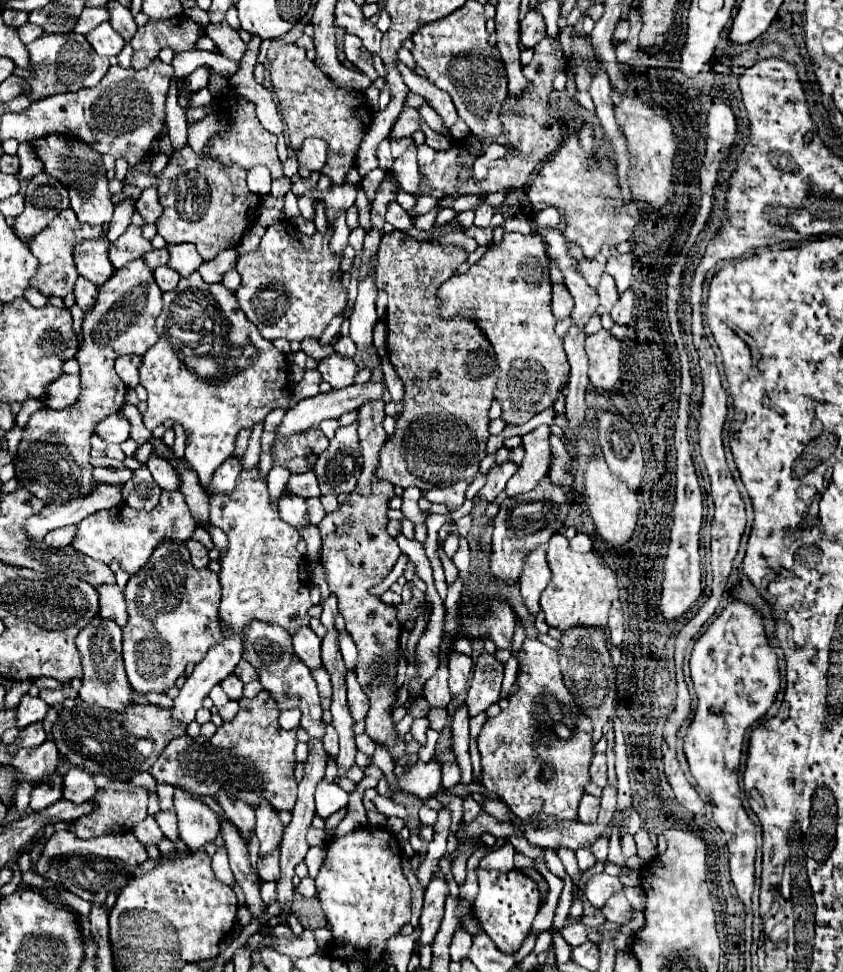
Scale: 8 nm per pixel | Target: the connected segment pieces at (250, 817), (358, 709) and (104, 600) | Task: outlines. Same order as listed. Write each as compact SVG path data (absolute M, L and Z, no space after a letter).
M218 793L214 799L216 799L216 803L222 807L224 815L226 815L234 825L238 825L238 827L242 829L242 835L244 835L246 839L250 839L252 833L254 833L254 809L252 809L248 803L240 801L240 799L228 797L226 793Z
M354 669L346 671L346 691L348 691L348 707L352 717L364 719L368 713L368 701L366 701L366 693L362 693L362 687L358 685L358 679L354 677Z
M98 585L98 603L100 603L100 615L114 619L120 627L126 625L126 603L124 593L118 585Z

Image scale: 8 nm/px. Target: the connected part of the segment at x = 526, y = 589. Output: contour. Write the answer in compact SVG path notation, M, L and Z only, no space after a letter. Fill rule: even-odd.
M542 547L534 549L530 557L526 557L520 573L520 593L528 607L528 613L536 617L540 611L540 593L546 589L550 581L550 569L546 565L546 553Z

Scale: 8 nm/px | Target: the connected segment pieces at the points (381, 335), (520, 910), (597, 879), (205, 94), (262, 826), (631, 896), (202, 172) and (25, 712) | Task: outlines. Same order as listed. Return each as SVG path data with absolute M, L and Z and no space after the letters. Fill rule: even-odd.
M378 321L378 325L374 327L374 349L378 353L378 357L386 357L386 329L384 329L384 321Z
M478 869L478 881L480 881L480 893L472 903L472 915L502 953L514 955L524 943L532 927L532 921L540 909L542 899L538 883L520 871L500 873L500 871L482 871L482 869Z
M600 873L600 875L594 875L586 881L582 893L590 905L600 909L608 901L610 893L616 893L618 889L622 889L618 877L610 877L606 873Z
M207 88L194 92L189 100L188 108L195 108L200 105L205 106L212 101L213 97Z
M260 801L258 809L256 809L256 837L260 839L262 857L280 845L282 829L284 829L284 825L278 819L278 811L274 811L268 801Z
M624 887L624 893L634 910L643 910L645 907L645 895L641 888Z
M188 145L174 153L172 161L160 175L142 175L140 171L130 169L124 183L136 185L140 189L156 185L160 205L166 211L166 217L160 217L158 221L158 233L170 245L196 245L204 261L212 261L220 251L236 247L250 221L254 221L254 211L260 205L260 197L250 193L246 187L244 169L222 169L222 165L206 161L202 153L194 153Z
M24 695L16 709L16 727L24 729L36 721L42 721L48 713L48 705L40 697Z

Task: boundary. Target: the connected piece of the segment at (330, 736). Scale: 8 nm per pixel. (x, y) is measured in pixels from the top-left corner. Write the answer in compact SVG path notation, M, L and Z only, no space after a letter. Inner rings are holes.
M326 725L326 733L324 733L324 749L328 755L336 757L338 755L338 735L334 733L334 727L332 725Z

